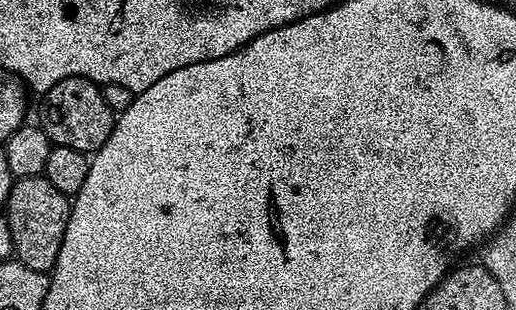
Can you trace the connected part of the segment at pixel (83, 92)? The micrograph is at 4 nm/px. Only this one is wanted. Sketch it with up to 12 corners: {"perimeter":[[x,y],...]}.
{"perimeter":[[87,77],[41,96],[39,126],[54,147],[92,153],[115,112]]}

